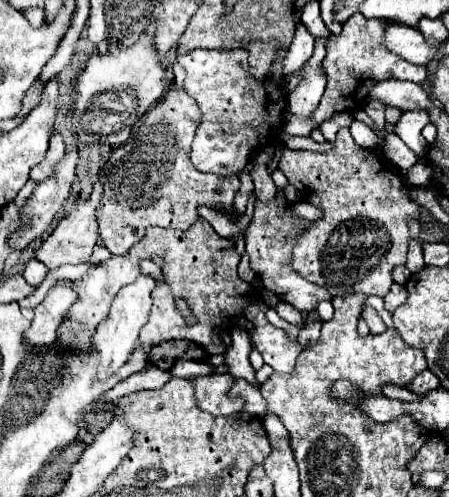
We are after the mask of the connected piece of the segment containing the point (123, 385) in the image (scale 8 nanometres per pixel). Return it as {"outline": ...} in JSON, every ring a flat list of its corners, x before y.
{"outline":[[151,365,147,371,141,371,141,373,135,373,131,375,129,379,121,381,119,385,115,385,109,393,103,395,103,399,109,399,109,401,117,401,121,399,123,395,129,395,133,391,141,391,141,389,157,389,157,387,163,387,173,375,169,371,163,371,155,365]]}

